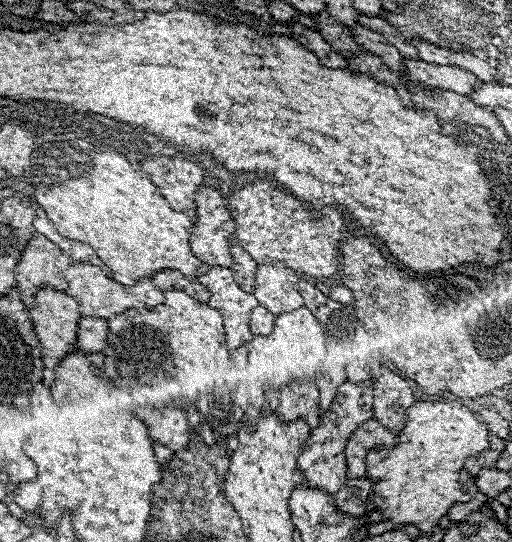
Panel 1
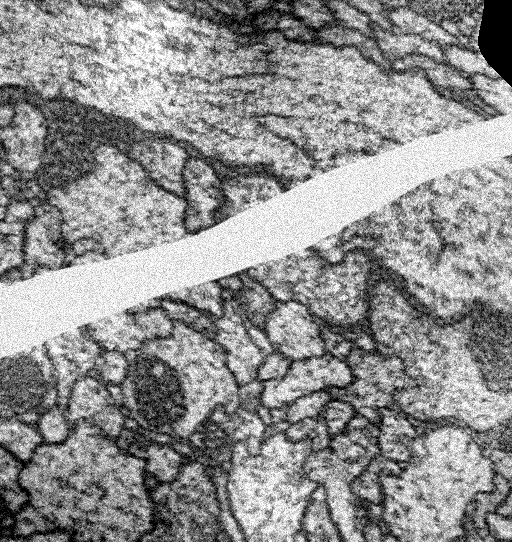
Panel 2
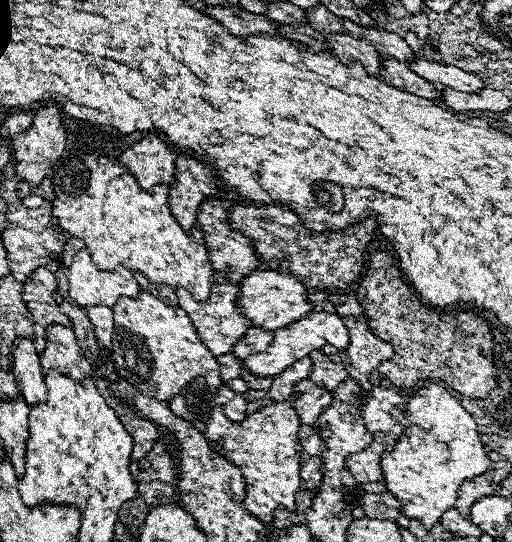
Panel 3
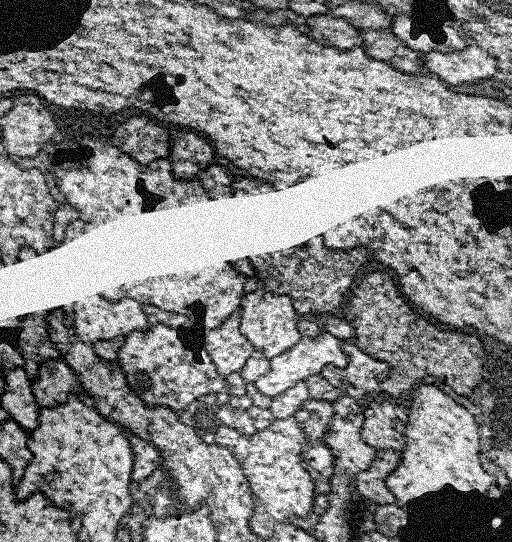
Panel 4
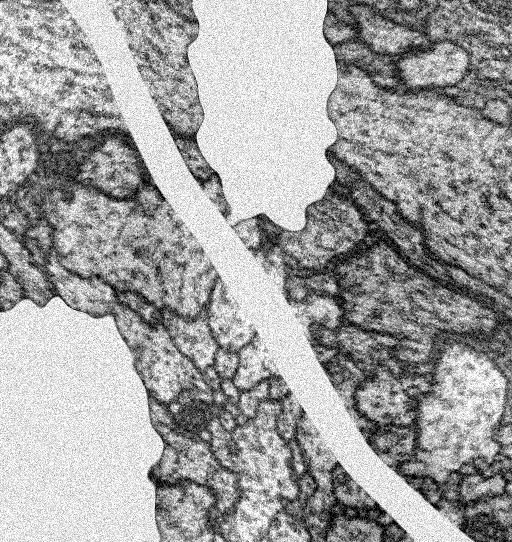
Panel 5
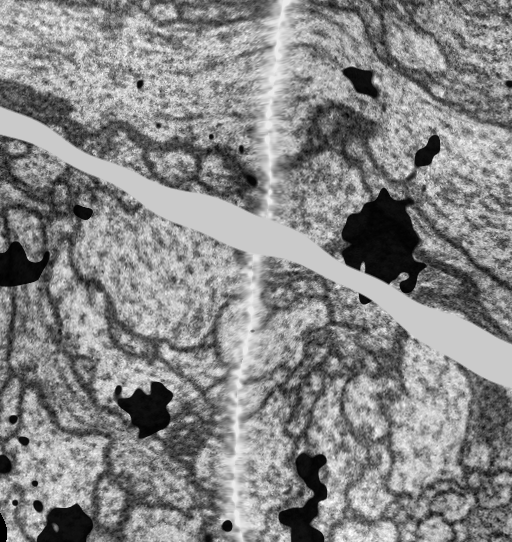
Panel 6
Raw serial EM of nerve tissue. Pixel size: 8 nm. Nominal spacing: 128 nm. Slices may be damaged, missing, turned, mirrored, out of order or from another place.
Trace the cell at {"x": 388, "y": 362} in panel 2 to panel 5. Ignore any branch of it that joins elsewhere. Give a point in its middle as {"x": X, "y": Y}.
{"x": 369, "y": 348}

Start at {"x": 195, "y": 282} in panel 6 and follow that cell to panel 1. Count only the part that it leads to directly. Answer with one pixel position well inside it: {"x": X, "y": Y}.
{"x": 94, "y": 196}

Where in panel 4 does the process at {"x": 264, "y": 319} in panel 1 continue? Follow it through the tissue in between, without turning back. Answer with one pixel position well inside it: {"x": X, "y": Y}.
{"x": 258, "y": 365}

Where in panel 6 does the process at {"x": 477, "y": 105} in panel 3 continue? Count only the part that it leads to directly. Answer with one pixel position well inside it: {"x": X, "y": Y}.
{"x": 403, "y": 40}

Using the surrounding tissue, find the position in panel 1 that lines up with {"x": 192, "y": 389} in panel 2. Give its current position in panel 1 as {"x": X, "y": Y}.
{"x": 182, "y": 357}

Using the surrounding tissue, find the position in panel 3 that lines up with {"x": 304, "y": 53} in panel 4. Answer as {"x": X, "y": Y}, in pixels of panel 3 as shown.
{"x": 307, "y": 64}

